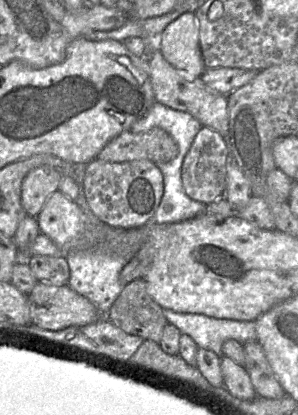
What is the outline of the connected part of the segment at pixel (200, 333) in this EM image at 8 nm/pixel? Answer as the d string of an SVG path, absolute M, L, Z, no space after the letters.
M163 309L168 323L175 325L182 334L189 335L198 348L212 350L222 357L222 345L228 339L242 344L257 340L255 321L219 319L204 314L180 313Z

